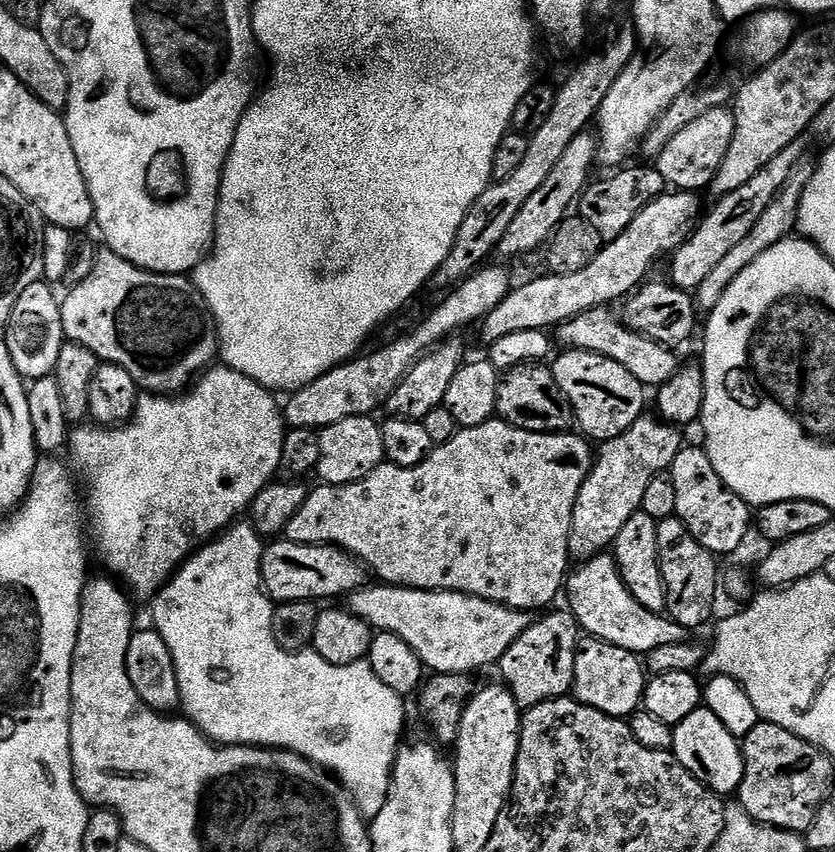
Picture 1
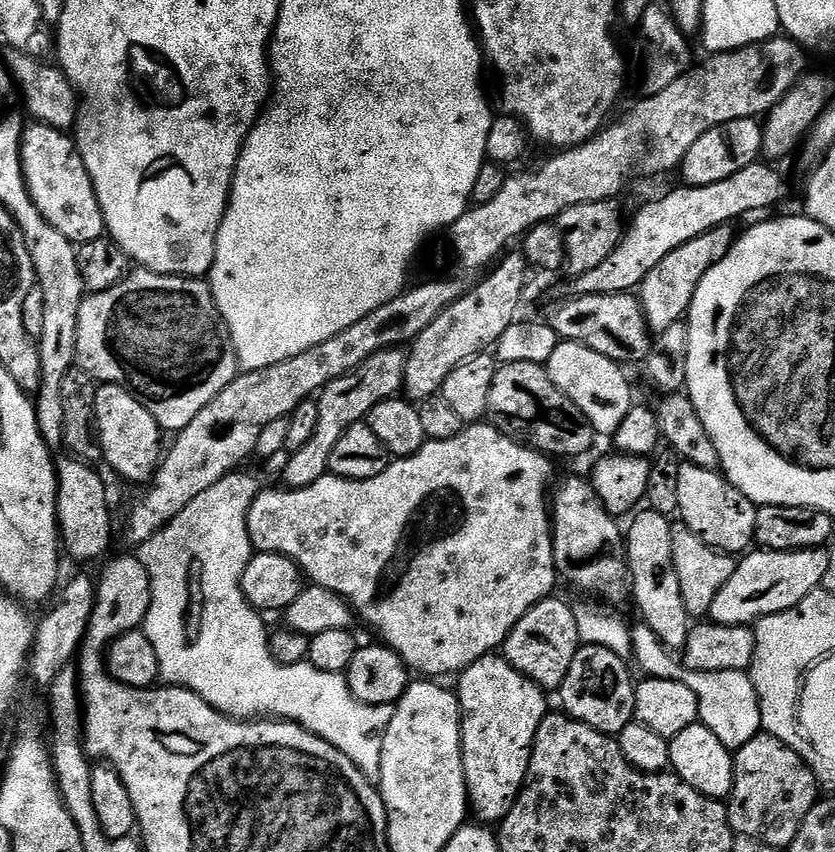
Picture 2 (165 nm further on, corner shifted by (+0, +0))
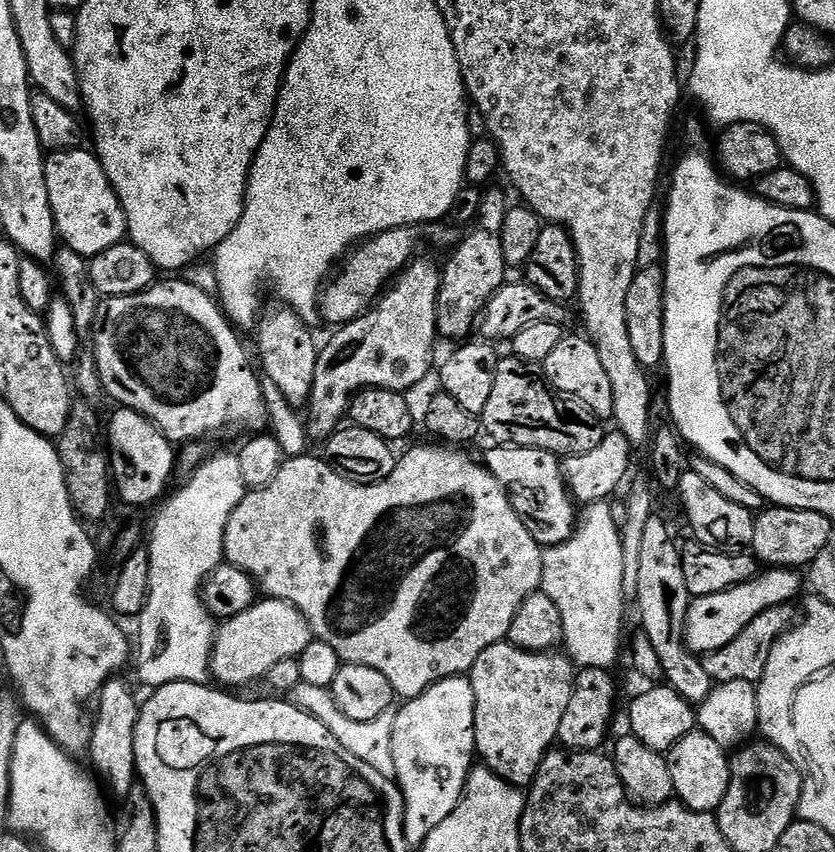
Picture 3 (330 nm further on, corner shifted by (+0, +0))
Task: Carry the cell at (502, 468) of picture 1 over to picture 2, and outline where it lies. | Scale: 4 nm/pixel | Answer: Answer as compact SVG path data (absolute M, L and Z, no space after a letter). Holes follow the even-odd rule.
M472 422L454 438L428 440L414 455L393 459L388 468L378 474L378 478L347 480L329 474L318 478L318 482L308 488L265 487L258 494L258 498L254 498L248 515L252 547L256 552L273 552L290 558L315 587L330 590L347 600L353 613L359 619L361 616L380 635L377 637L400 655L413 673L421 672L424 675L421 677L424 678L444 678L440 676L446 675L447 672L459 674L478 658L499 649L523 616L535 604L553 595L552 587L555 586L556 580L558 581L558 573L552 541L553 517L550 515L550 489L553 487L551 463L553 464L553 461L545 453L511 440L491 423Z

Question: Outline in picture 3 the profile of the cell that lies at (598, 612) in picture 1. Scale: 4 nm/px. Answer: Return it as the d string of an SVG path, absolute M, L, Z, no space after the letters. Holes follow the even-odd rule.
M510 444L492 446L482 463L506 490L513 510L522 518L526 530L542 546L560 544L573 536L578 527L578 508L564 481L561 457L550 450L517 448Z

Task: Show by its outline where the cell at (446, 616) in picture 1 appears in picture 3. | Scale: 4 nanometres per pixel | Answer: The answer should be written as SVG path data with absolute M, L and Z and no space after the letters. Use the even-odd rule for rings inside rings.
M271 598L257 599L256 603L250 606L250 610L225 620L219 625L216 640L212 643L211 675L215 679L217 676L221 680L219 683L224 686L232 686L228 684L248 684L251 680L263 681L269 670L277 662L282 662L286 658L299 658L302 650L306 650L306 646L310 646L313 638L312 628L306 622L306 618L290 602Z

